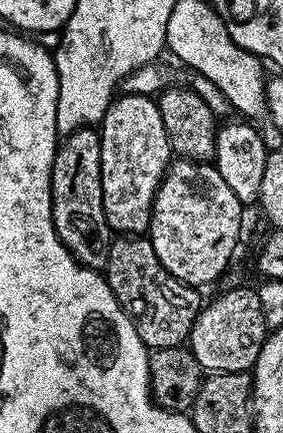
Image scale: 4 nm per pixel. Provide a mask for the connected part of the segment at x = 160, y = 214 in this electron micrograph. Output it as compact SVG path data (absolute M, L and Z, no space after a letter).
M187 158L171 161L166 177L158 186L158 195L154 198L154 207L150 217L148 237L156 252L156 260L164 264L176 280L195 288L203 288L214 282L230 266L230 257L238 246L238 237L242 234L242 210L244 203L236 200L236 192L228 188L224 176L220 176L218 167L210 162L193 162Z

